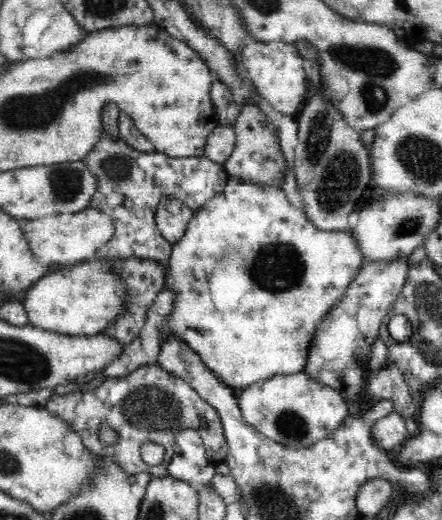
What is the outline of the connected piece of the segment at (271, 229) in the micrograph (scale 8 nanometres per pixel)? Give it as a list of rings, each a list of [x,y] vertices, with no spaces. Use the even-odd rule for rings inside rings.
[[[228,176],[222,193],[202,204],[201,209],[194,212],[186,225],[183,237],[172,242],[172,252],[165,272],[164,287],[174,293],[175,305],[171,315],[169,329],[193,349],[203,360],[203,364],[215,374],[220,382],[233,388],[236,392],[279,375],[297,374],[305,371],[308,361],[308,349],[315,337],[315,329],[329,311],[337,305],[344,295],[347,286],[353,281],[364,264],[357,242],[348,231],[321,231],[317,229],[305,211],[293,206],[281,186],[257,185],[245,182],[241,178]],[[223,231],[239,231],[239,233],[255,233],[255,257],[243,251],[240,261],[240,249],[231,249],[233,241],[225,241]],[[213,273],[245,273],[253,275],[255,283],[255,299],[253,289],[241,301],[237,311],[217,311],[209,289],[207,275]]]

